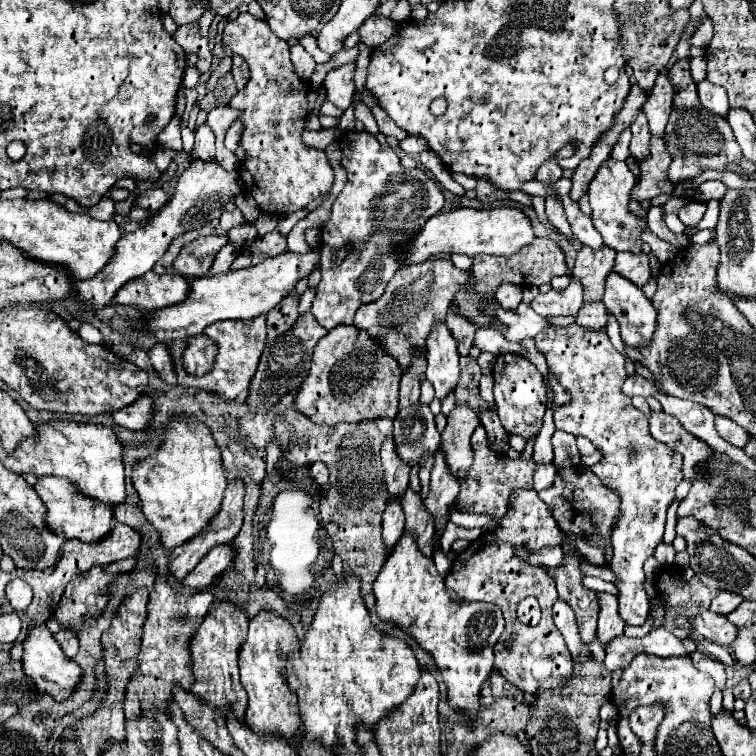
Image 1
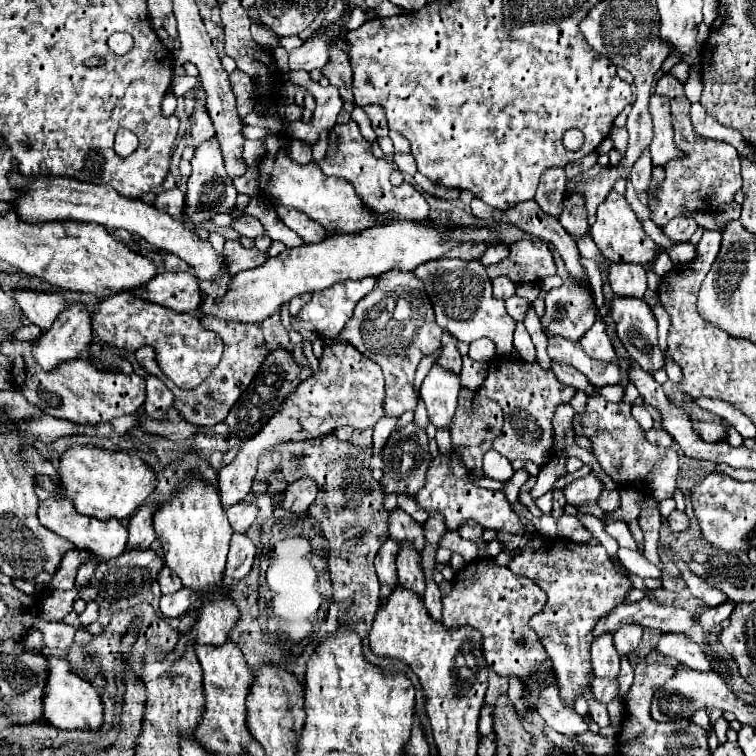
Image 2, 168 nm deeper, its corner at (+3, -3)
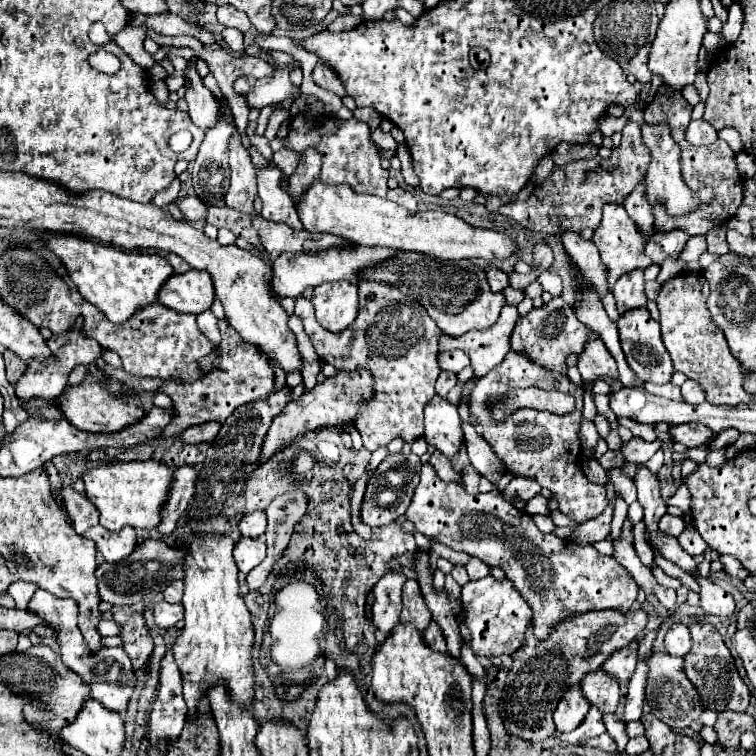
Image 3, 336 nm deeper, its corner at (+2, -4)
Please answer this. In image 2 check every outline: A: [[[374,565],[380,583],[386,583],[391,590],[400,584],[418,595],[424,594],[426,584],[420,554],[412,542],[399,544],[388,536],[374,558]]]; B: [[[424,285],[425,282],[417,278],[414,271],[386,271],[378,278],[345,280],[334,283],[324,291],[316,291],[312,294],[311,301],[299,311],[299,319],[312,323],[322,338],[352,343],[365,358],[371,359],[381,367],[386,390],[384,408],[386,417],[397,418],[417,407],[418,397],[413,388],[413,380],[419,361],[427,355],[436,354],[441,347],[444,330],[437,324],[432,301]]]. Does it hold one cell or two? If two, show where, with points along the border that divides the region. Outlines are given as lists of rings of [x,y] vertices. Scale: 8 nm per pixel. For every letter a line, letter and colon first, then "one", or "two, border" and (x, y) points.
A: two, border (400, 544), (395, 558), (397, 581), (399, 583)
B: two, border (378, 278), (376, 286), (354, 307), (352, 315), (336, 337), (331, 340)

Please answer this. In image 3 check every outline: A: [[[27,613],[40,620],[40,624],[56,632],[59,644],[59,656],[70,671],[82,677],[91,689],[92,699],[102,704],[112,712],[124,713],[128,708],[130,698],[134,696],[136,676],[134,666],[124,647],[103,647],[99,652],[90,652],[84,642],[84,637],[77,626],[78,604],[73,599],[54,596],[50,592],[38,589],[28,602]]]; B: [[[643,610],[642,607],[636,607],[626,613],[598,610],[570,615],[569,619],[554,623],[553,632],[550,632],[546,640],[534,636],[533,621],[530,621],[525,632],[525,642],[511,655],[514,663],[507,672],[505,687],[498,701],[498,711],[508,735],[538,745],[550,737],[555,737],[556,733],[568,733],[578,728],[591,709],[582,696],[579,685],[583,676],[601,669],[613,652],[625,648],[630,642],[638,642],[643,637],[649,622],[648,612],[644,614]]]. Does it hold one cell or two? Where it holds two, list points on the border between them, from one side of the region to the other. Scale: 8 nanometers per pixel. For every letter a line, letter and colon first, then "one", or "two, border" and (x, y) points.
A: one
B: two, border (579, 685), (570, 687), (561, 696), (561, 700), (554, 708), (551, 716), (557, 732)

